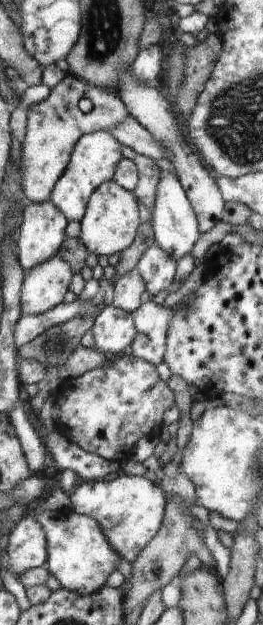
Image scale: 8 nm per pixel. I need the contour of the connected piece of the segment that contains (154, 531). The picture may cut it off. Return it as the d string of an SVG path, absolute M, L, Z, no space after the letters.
M122 475L107 481L79 481L77 489L69 496L76 514L95 518L103 527L107 541L123 560L134 562L159 534L166 497L146 477Z

